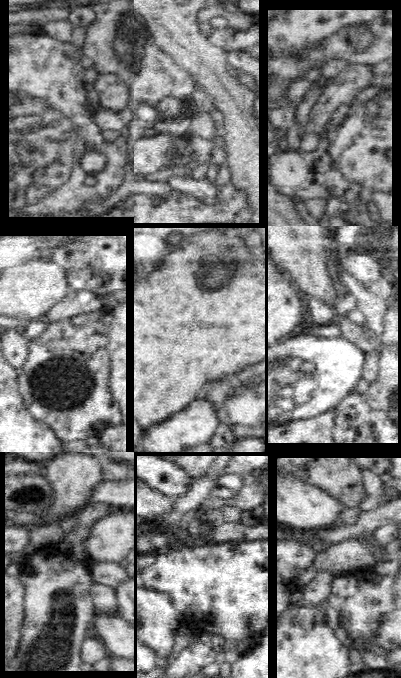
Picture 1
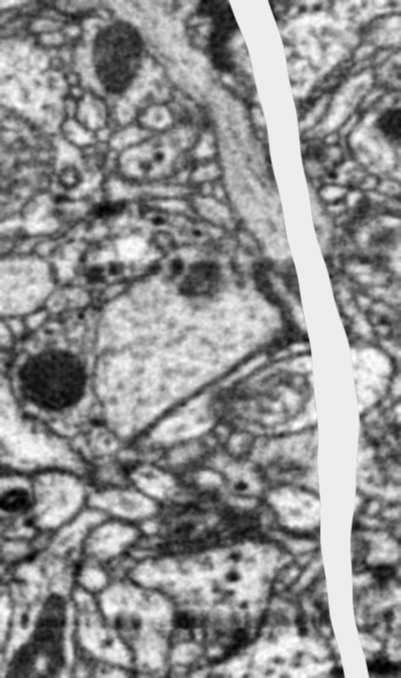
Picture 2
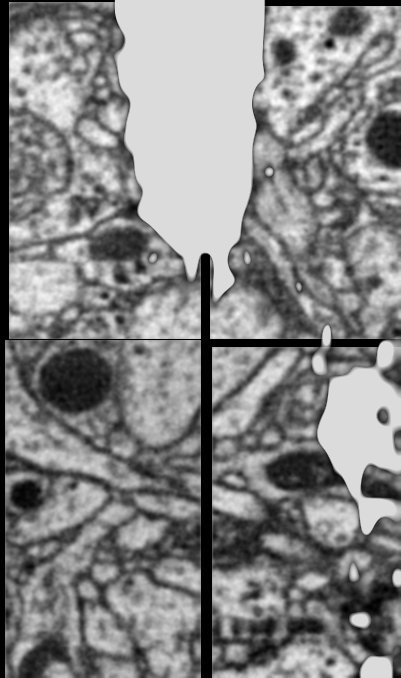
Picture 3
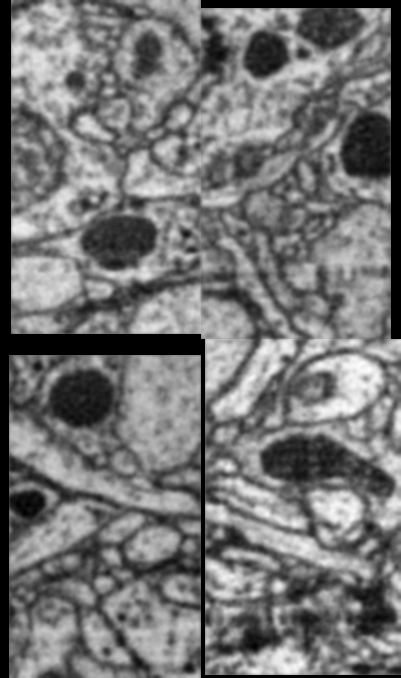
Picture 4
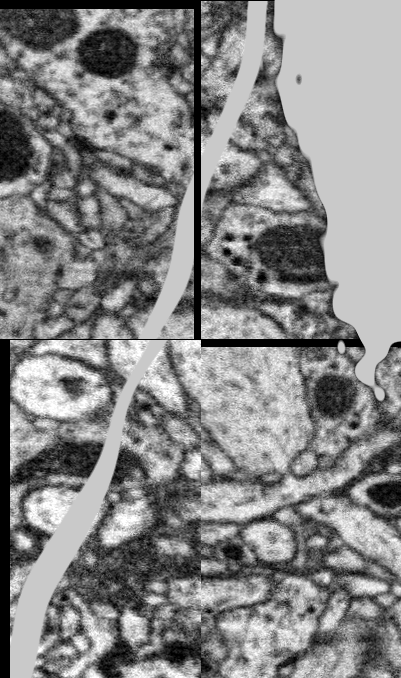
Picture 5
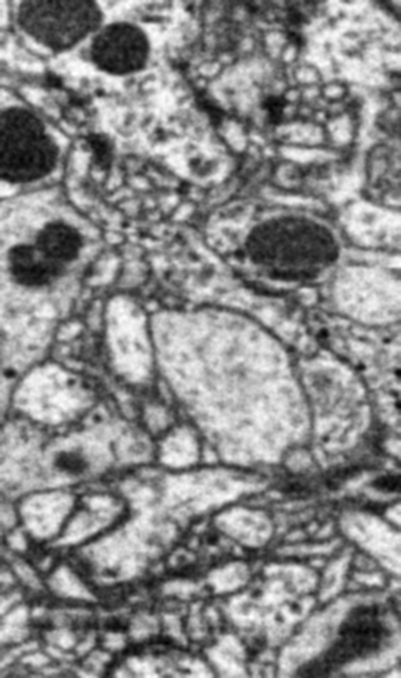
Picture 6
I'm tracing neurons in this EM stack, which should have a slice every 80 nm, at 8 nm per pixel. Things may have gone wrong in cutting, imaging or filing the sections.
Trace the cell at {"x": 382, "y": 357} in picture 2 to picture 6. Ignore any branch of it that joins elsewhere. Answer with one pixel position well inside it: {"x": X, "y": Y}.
{"x": 47, "y": 394}

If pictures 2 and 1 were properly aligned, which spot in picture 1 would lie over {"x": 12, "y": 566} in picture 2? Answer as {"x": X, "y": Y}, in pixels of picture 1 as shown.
{"x": 23, "y": 558}

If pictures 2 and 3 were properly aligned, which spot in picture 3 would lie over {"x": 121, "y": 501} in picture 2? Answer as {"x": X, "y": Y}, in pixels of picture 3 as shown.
{"x": 144, "y": 498}

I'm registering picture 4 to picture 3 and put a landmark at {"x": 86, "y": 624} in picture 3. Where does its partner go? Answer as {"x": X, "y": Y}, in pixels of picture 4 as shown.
{"x": 91, "y": 638}

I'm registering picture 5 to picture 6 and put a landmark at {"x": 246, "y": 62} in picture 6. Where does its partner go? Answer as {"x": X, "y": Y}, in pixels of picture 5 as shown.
{"x": 234, "y": 60}

